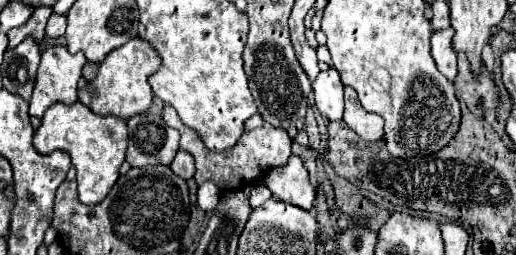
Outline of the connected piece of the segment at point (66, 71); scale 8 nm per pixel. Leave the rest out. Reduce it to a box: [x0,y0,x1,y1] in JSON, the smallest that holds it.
[29,46,85,118]

